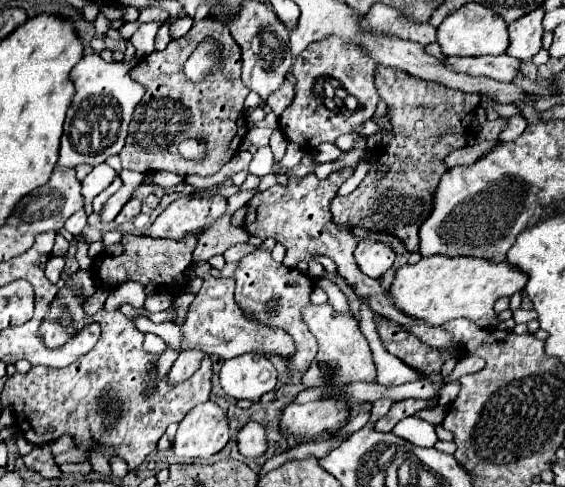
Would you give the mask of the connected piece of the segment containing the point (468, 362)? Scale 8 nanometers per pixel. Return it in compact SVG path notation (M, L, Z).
M475 356L461 358L461 360L457 360L455 370L445 378L445 382L455 382L455 380L459 380L459 378L461 378L461 376L465 376L465 374L479 372L483 366L485 366L485 362L483 362L481 358L475 358Z

